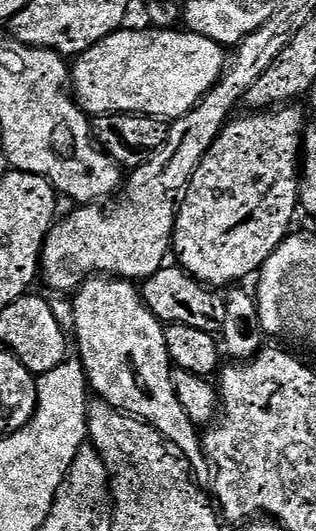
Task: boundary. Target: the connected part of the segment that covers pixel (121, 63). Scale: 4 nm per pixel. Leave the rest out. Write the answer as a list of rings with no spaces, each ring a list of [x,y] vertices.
[[[184,28],[128,29],[115,30],[71,63],[70,86],[85,114],[145,114],[175,120],[190,113],[220,83],[226,50],[214,40]]]

